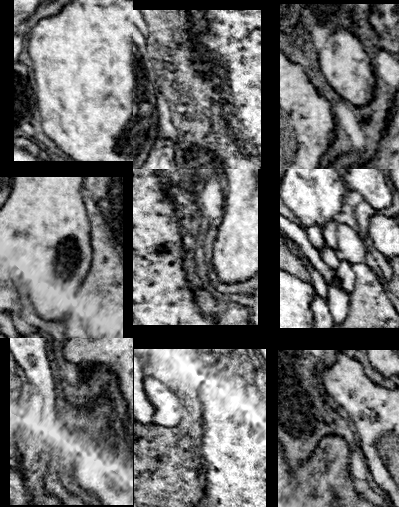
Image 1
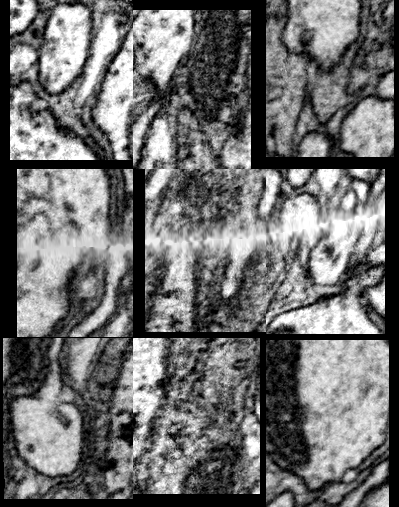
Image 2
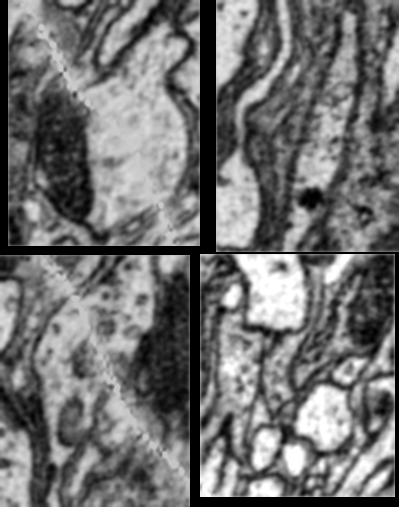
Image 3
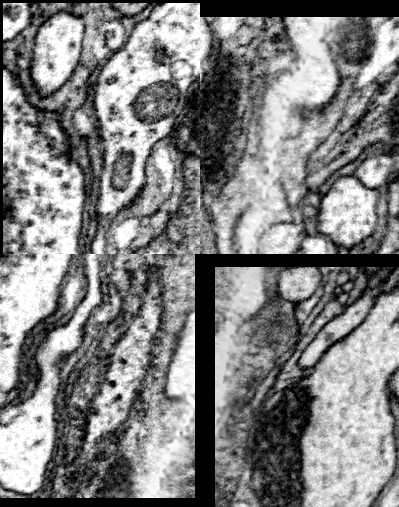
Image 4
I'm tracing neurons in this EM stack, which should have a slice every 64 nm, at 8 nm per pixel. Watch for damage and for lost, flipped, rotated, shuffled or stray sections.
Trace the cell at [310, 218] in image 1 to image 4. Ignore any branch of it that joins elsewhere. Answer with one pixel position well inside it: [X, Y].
[347, 215]

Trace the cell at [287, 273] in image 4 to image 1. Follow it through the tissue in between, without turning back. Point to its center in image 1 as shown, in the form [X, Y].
[385, 234]

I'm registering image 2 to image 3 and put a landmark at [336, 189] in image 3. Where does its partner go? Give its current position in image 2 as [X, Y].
[151, 414]

